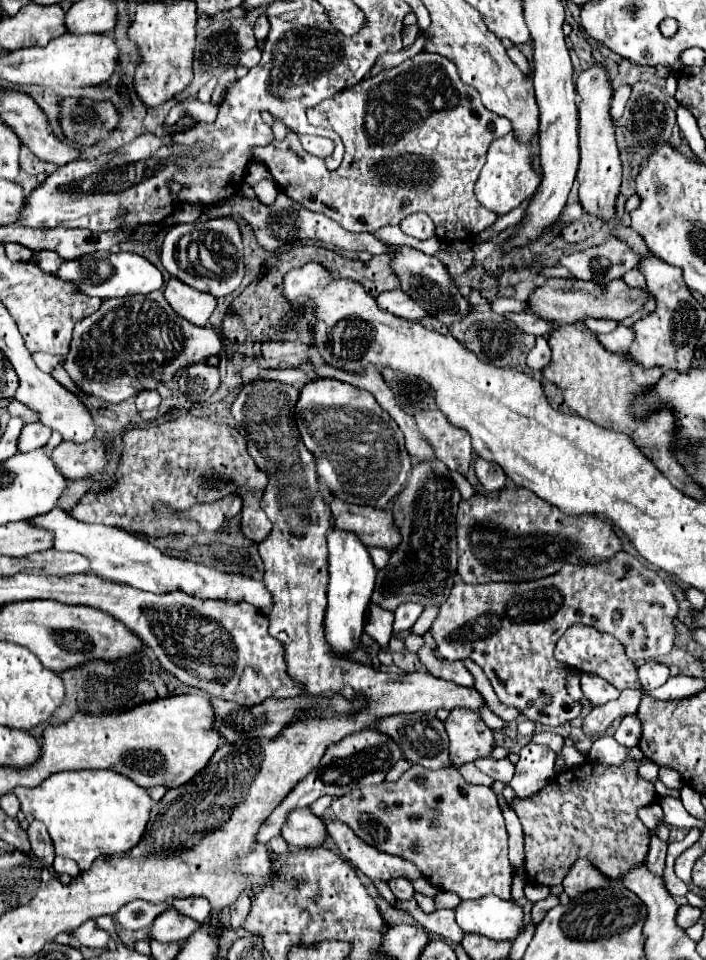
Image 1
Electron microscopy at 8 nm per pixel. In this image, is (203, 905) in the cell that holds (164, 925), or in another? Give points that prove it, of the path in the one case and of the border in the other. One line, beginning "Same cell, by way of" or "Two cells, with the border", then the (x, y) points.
Two cells, with the border (172, 906), (177, 911), (179, 911), (181, 915), (186, 915), (187, 917), (195, 919), (195, 921), (198, 921), (202, 924)

